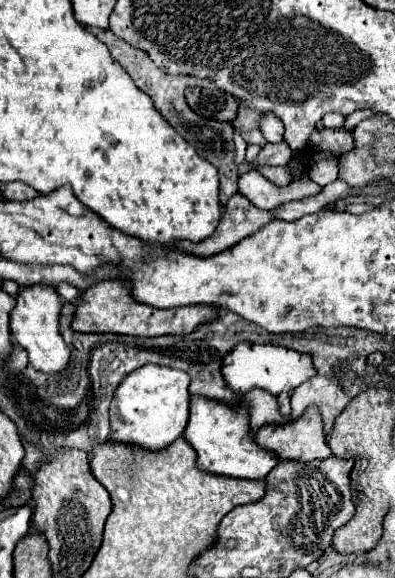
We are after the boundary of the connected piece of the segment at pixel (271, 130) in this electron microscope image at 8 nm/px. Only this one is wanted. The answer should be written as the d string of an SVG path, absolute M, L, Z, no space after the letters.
M264 114L260 130L268 142L280 142L284 140L284 124L280 118L274 118L274 114Z

